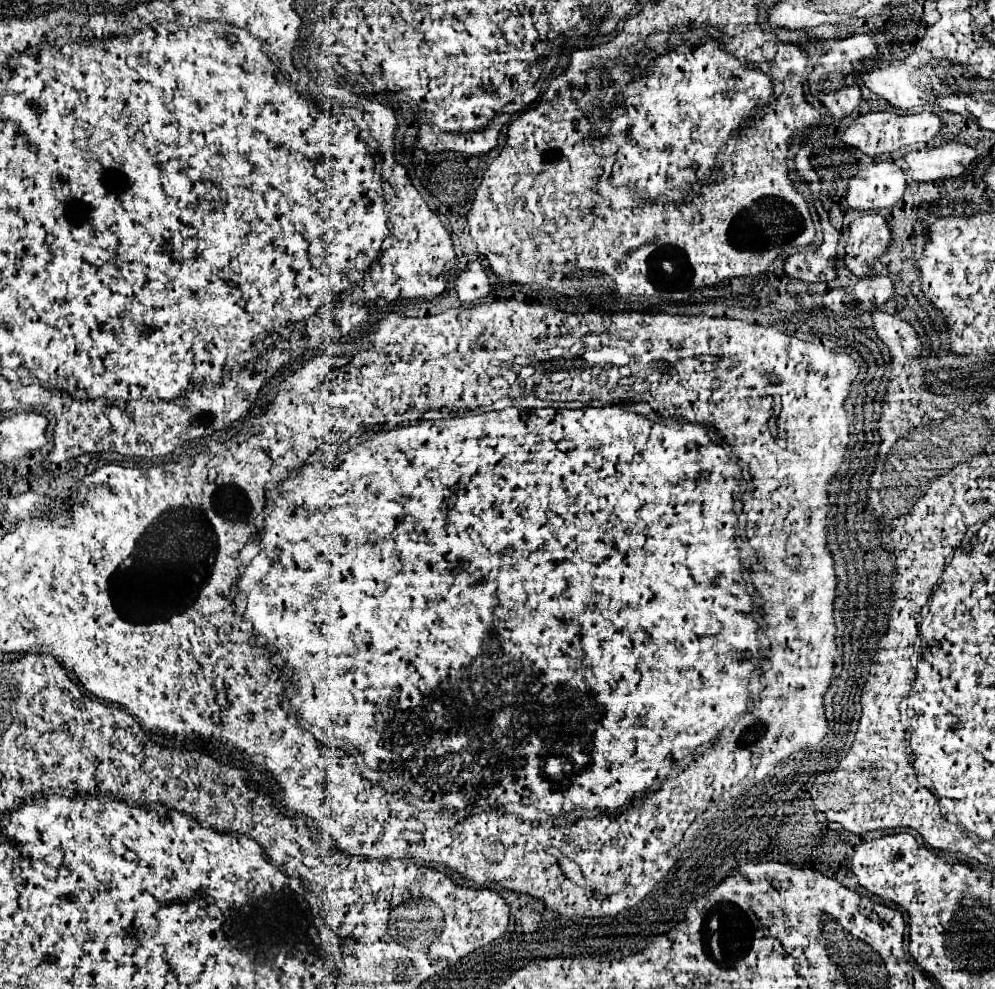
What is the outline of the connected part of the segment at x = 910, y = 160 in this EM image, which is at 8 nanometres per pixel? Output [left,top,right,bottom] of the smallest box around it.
[905,142,975,182]

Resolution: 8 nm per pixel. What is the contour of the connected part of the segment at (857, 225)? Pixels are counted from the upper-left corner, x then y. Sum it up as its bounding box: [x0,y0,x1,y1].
[845,212,889,278]

